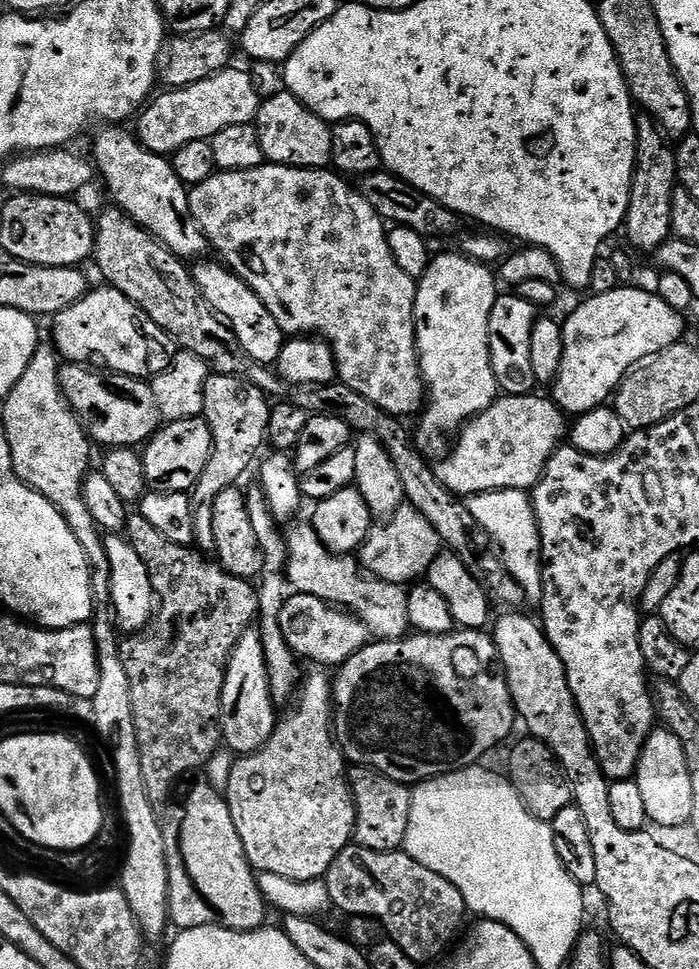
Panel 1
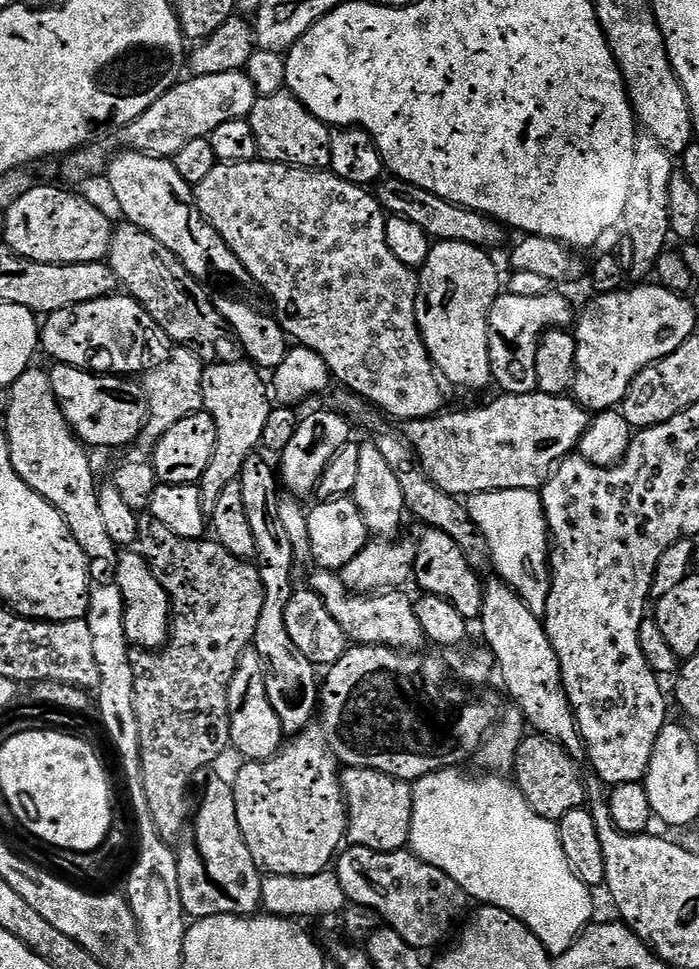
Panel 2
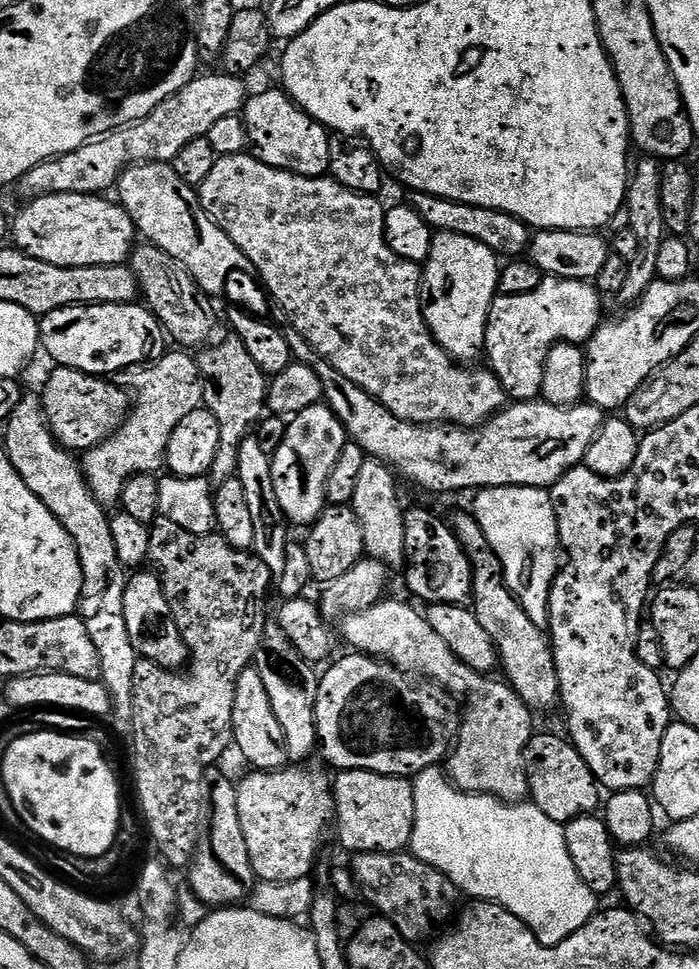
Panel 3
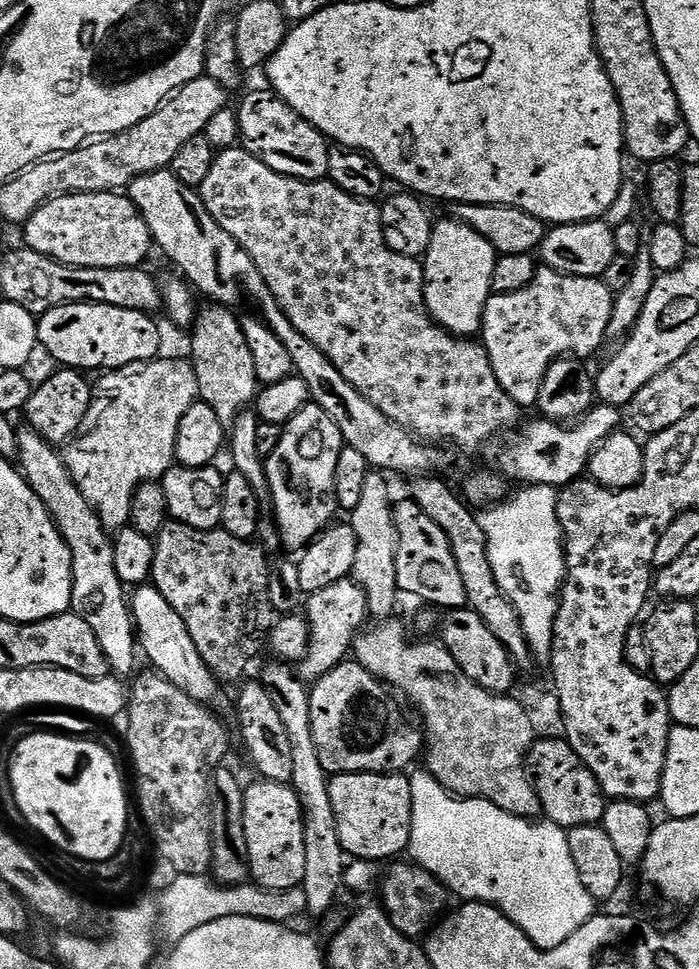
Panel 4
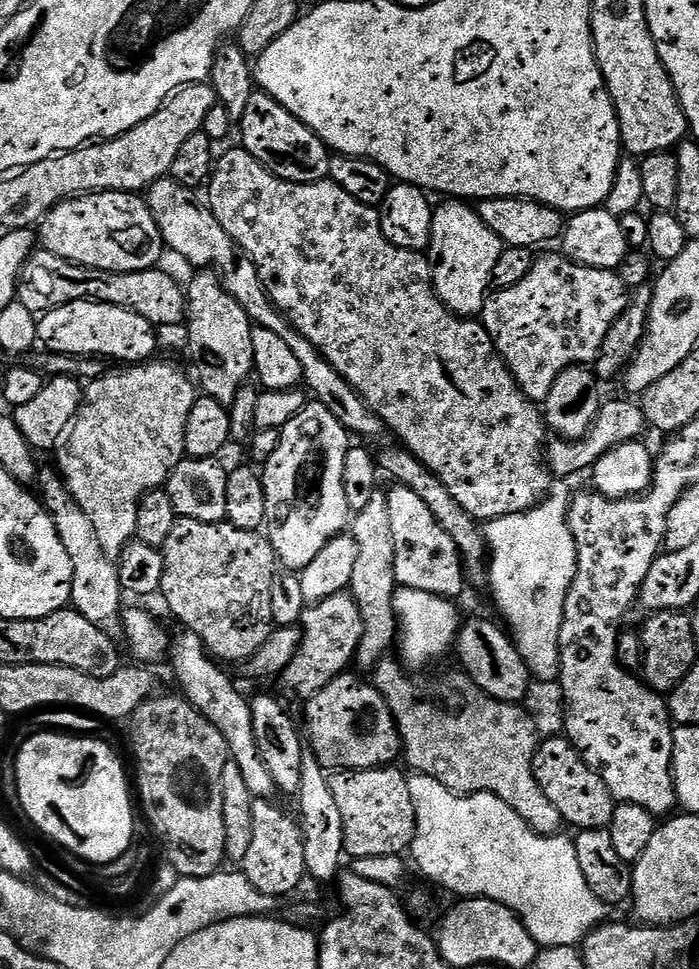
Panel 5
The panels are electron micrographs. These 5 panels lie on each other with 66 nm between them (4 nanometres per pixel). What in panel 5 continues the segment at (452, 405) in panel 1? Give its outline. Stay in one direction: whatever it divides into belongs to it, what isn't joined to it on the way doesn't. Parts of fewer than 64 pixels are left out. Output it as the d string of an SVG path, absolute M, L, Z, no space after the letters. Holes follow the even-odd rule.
M455 198L437 203L432 213L432 233L426 255L432 264L432 281L436 287L436 297L451 312L465 318L476 318L484 311L484 301L490 295L492 275L498 258L504 253L505 245L482 222L471 203Z

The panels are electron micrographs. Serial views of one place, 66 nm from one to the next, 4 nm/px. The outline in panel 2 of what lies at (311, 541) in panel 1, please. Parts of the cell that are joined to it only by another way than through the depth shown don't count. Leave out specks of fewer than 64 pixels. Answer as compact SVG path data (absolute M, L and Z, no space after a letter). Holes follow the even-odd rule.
M316 570L312 576L311 591L317 592L330 614L342 626L349 641L356 646L394 648L401 652L420 652L426 637L413 597L403 596L400 590L379 594L349 594L348 587L340 581L339 575L327 570Z

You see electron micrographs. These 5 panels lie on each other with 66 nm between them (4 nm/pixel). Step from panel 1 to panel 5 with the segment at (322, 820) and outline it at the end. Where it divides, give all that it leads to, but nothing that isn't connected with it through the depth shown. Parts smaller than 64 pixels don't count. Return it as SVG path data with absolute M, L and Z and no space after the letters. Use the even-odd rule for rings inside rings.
M256 798L252 802L252 837L250 850L246 850L246 858L242 862L242 871L262 894L270 894L277 898L288 896L303 880L304 870L304 836L295 815L283 812L271 799Z

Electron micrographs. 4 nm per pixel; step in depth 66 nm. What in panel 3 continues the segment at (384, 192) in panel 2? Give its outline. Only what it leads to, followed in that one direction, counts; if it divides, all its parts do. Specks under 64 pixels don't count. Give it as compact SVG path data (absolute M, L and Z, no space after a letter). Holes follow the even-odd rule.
M409 191L407 195L407 203L432 227L433 233L466 234L466 238L474 238L474 242L490 246L490 250L494 250L501 258L520 258L529 251L533 229L523 224L517 216L507 216L504 212L495 212L482 206L459 204L446 198L427 196L424 192Z

